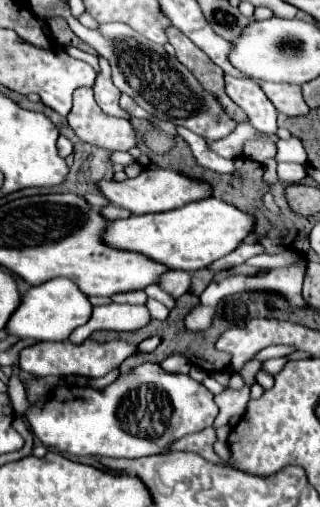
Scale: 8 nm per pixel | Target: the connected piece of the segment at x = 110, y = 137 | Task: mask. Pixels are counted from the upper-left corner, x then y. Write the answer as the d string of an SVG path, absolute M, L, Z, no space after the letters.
M81 87L73 93L73 109L67 119L77 137L85 143L113 151L129 151L131 147L137 147L139 139L131 123L127 119L105 115L89 87Z

